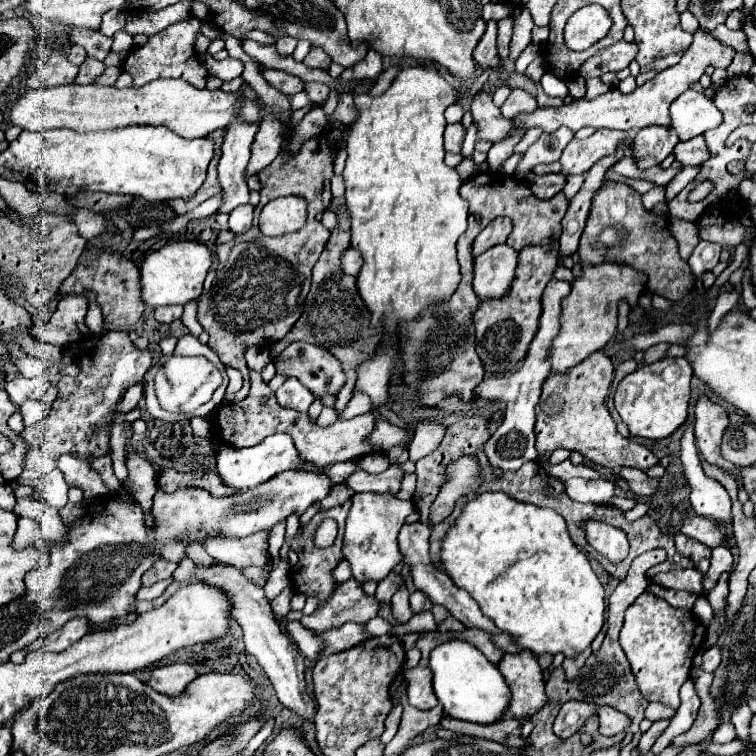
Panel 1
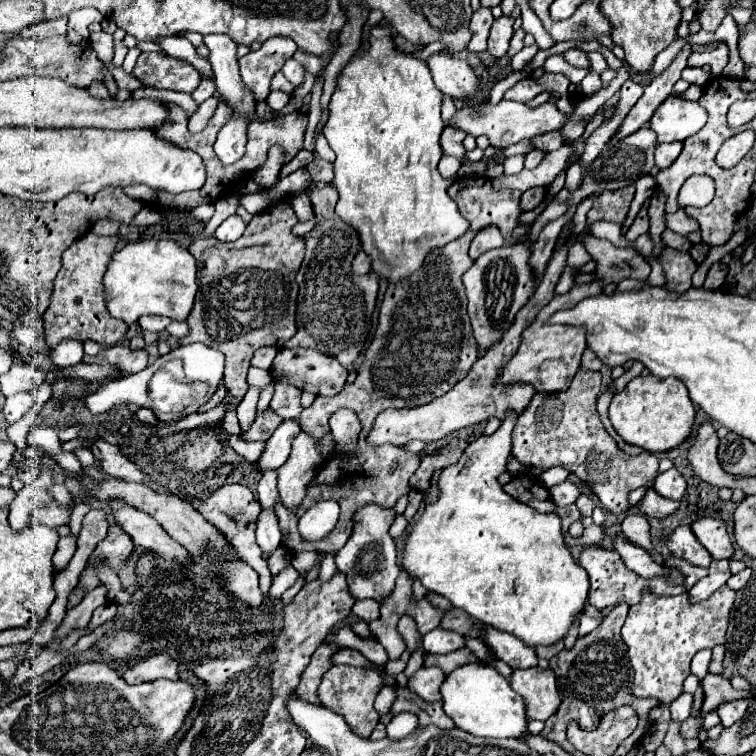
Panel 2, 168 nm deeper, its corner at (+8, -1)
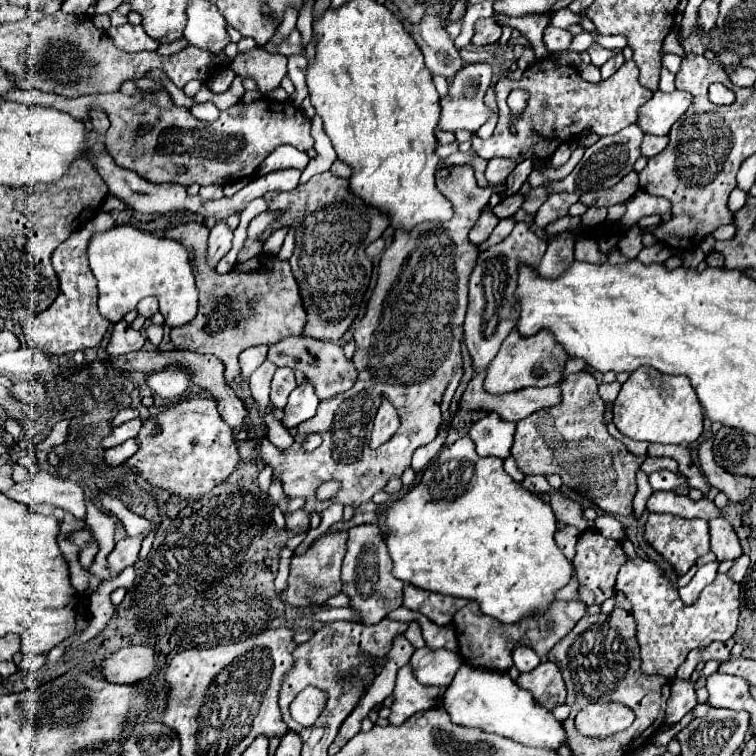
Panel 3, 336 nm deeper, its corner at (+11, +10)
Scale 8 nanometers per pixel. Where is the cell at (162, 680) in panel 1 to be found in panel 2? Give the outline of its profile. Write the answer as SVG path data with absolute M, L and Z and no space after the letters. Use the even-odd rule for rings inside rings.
M152 654L148 658L136 662L132 668L128 668L122 678L128 684L154 682L158 678L178 680L178 662L172 660L168 654Z

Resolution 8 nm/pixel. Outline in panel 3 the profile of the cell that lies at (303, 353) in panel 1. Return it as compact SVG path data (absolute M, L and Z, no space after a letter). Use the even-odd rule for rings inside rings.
M285 337L269 345L267 359L277 367L291 367L295 371L303 371L319 399L329 399L339 393L345 393L347 389L353 387L353 381L357 379L357 371L353 369L353 363L345 359L341 345L333 341L317 341L311 337Z

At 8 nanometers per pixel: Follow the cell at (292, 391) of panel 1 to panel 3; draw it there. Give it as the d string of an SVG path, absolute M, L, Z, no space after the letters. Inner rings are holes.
M279 367L271 381L271 403L279 409L285 407L289 393L295 389L295 373L289 367Z

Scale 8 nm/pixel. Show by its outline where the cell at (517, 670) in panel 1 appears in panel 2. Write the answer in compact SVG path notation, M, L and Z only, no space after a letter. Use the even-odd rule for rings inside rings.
M536 666L528 670L514 670L510 686L524 698L530 720L548 720L556 714L562 702L552 668L542 670Z

